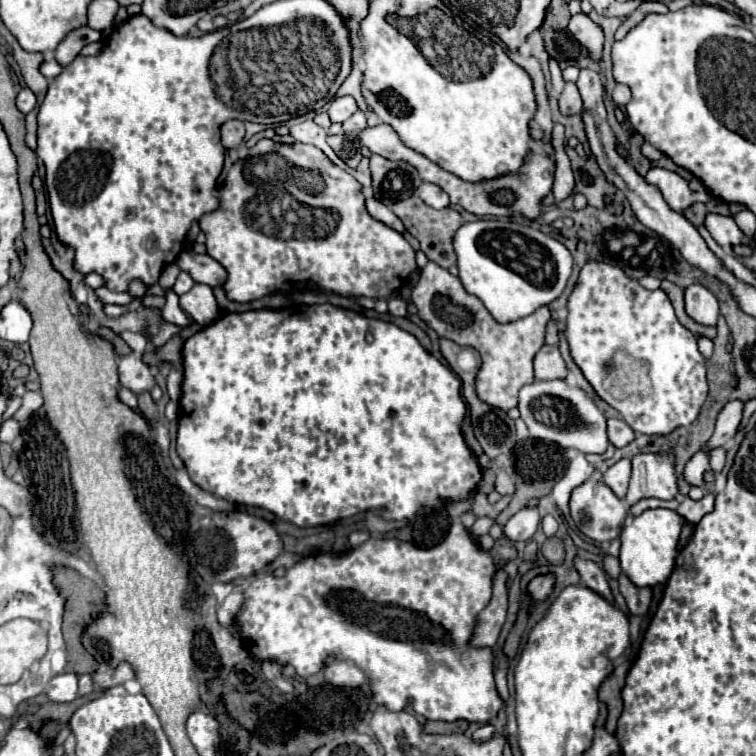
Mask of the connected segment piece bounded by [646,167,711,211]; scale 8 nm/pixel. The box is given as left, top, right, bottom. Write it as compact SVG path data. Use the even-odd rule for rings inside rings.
M652 167L646 173L646 181L652 183L652 185L656 185L660 189L660 193L664 195L664 201L674 211L684 211L692 203L708 203L711 200L710 193L705 190L692 193L690 187L688 187L688 181L684 181L680 175L672 173L668 169L662 169L662 167Z

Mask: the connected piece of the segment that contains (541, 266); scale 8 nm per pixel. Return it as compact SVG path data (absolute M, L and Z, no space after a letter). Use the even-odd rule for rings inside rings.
M478 219L474 223L466 223L454 235L454 249L458 255L460 281L464 289L476 295L498 323L516 321L520 317L534 313L544 305L550 305L554 299L560 297L572 273L572 255L560 241L556 241L554 237L538 229L518 225L512 221L490 221L490 219L480 221Z

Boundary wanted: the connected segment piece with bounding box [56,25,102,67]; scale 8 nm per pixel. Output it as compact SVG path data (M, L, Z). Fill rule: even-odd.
M88 25L70 31L70 33L64 37L64 41L56 47L56 61L58 61L62 67L66 67L68 63L72 63L72 59L80 53L80 49L82 49L84 45L88 45L88 43L92 43L92 41L98 41L100 37L102 37L102 33L96 31L96 29L90 29Z

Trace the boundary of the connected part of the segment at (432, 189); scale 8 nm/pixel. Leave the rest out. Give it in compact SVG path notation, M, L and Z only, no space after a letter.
M422 183L416 193L418 193L418 197L420 197L424 203L428 203L428 205L434 207L434 209L444 209L444 207L450 205L448 195L446 195L438 185L434 185L434 183Z

